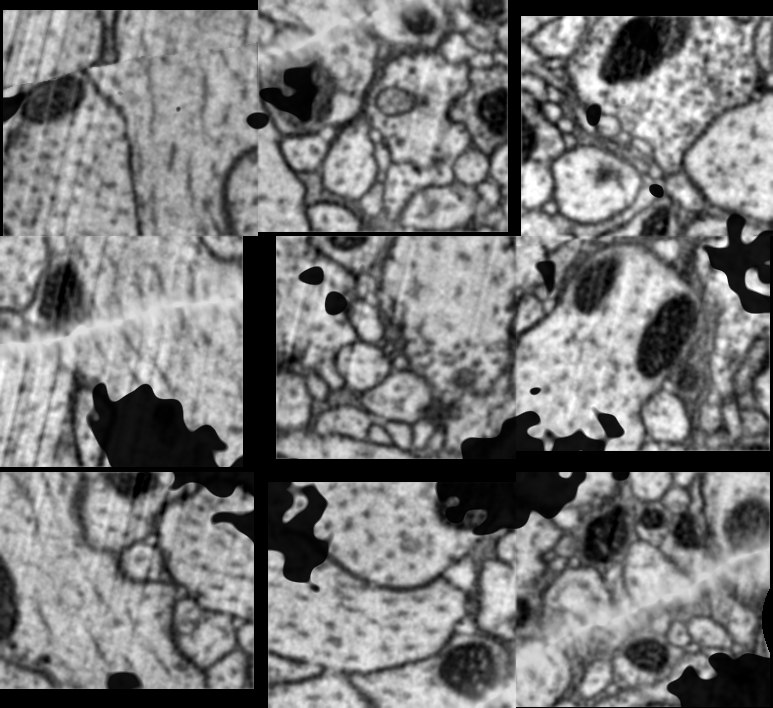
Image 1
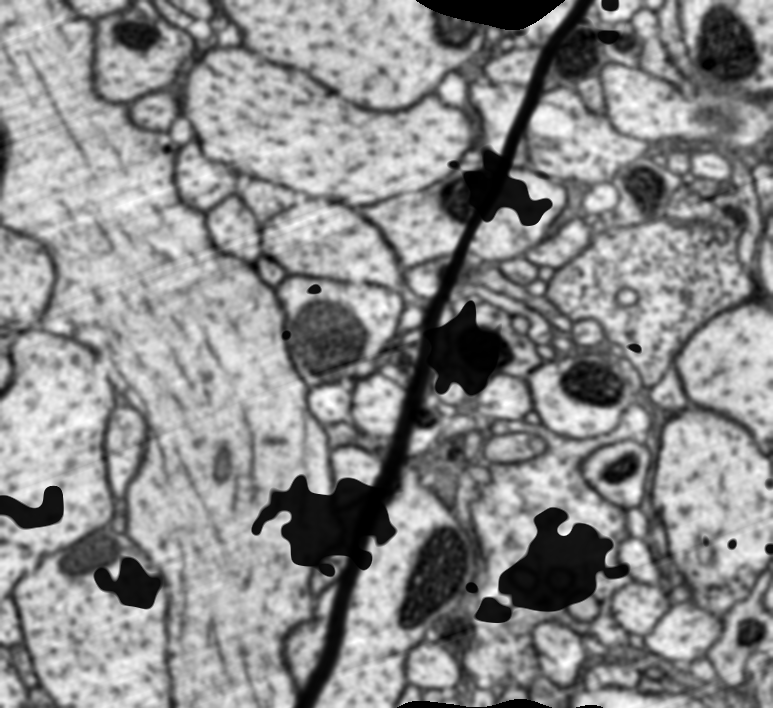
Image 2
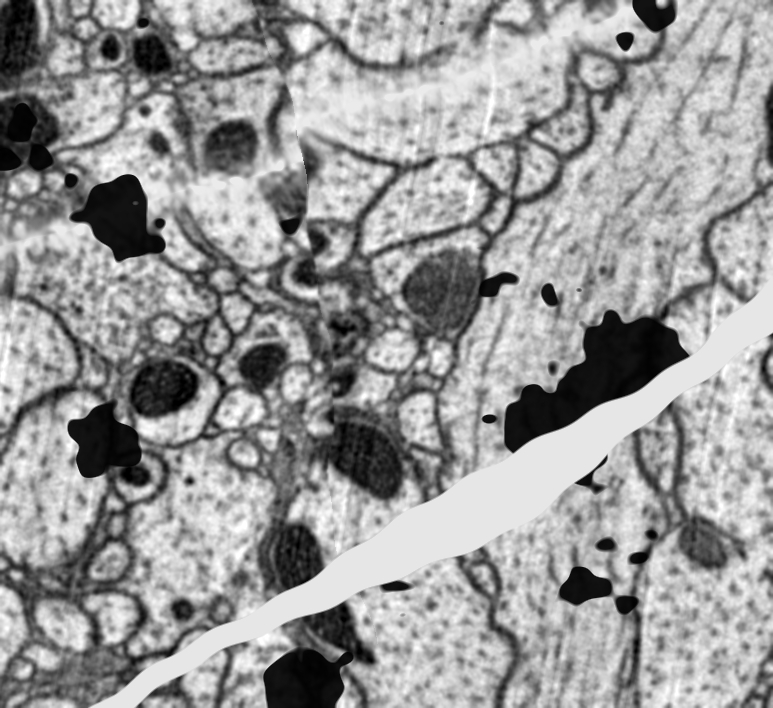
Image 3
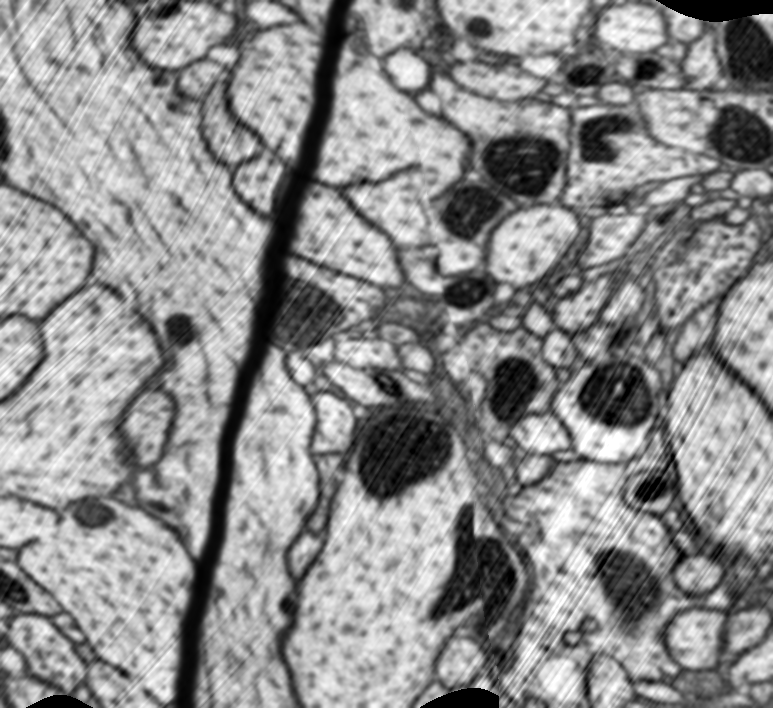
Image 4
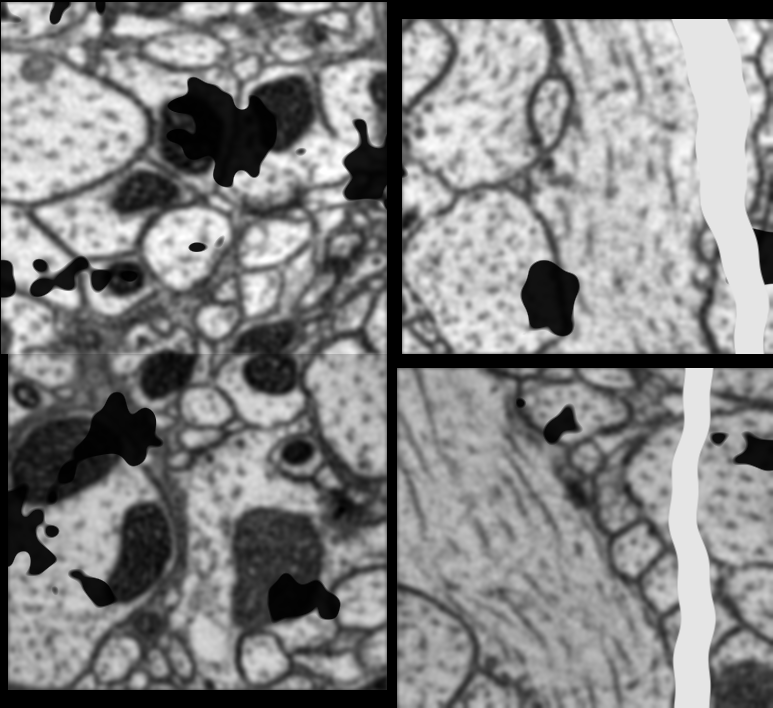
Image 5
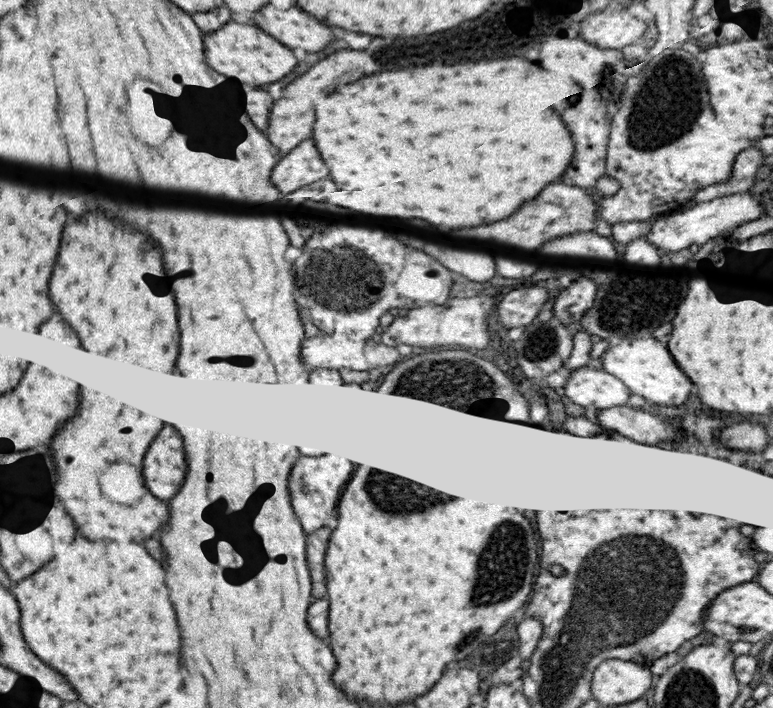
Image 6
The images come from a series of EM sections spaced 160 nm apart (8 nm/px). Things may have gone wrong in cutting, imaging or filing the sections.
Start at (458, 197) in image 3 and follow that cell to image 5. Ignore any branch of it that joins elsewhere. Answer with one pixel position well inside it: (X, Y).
(5, 242)

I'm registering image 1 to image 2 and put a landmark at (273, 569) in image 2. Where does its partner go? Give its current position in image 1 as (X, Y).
(234, 105)

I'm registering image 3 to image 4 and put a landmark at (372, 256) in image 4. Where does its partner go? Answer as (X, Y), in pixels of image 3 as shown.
(355, 233)

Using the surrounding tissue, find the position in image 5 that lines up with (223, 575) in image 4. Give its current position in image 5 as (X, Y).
(629, 260)

